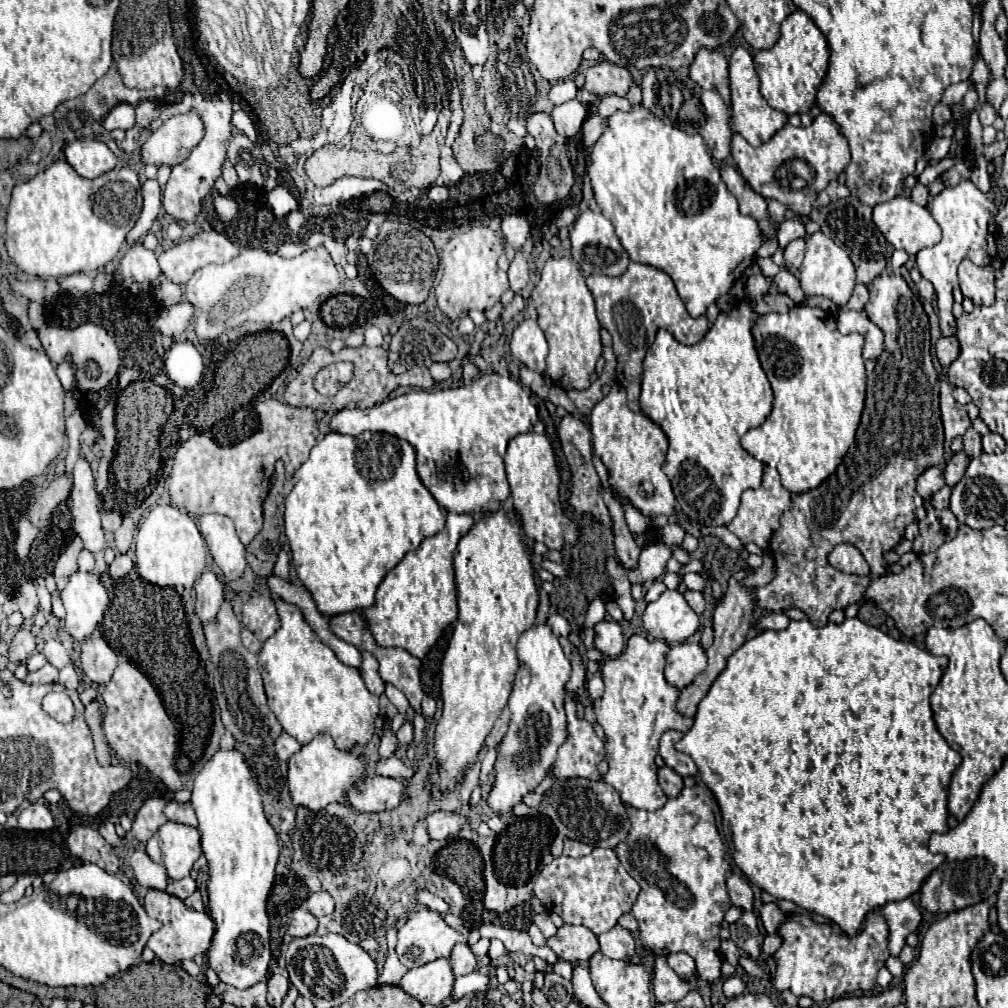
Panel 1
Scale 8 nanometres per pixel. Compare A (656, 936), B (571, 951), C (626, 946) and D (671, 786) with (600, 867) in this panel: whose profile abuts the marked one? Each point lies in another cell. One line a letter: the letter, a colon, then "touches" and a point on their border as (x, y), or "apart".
A: touches (631, 877)
B: touches (583, 925)
C: touches (606, 931)
D: apart

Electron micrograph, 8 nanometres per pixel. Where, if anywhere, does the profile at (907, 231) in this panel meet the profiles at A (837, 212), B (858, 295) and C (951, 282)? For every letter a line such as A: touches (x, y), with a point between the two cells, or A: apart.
A: touches (879, 229)
B: apart
C: touches (939, 227)

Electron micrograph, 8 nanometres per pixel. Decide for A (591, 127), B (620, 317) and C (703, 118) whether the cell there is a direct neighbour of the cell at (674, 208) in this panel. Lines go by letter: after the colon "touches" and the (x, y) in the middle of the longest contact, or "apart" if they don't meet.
A: touches (601, 134)
B: touches (674, 286)
C: touches (681, 131)

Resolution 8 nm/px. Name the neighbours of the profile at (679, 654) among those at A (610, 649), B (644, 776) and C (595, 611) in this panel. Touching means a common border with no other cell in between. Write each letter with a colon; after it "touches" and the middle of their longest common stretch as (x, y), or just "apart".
A: apart
B: touches (664, 669)
C: apart

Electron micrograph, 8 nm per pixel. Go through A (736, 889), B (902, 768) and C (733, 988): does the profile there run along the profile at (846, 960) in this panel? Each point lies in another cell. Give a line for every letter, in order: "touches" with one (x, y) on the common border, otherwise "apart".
A: apart
B: touches (858, 931)
C: apart

